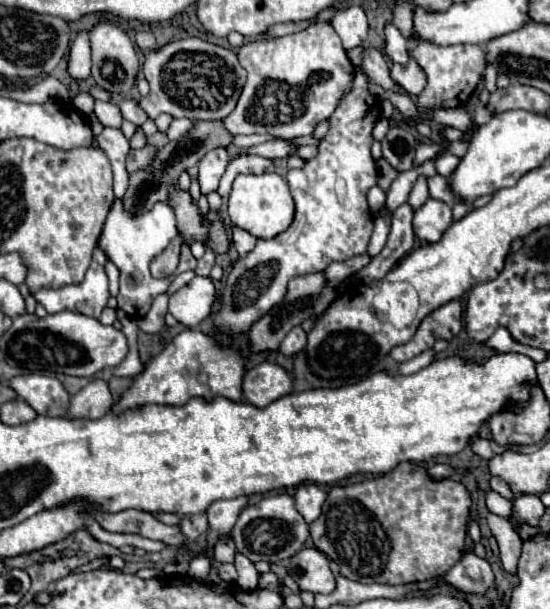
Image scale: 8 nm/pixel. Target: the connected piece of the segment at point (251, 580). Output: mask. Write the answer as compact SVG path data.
M236 554L236 560L234 560L234 566L238 570L238 586L244 590L244 592L254 592L258 588L258 572L254 568L254 564L250 560L246 560L246 556L242 554Z

